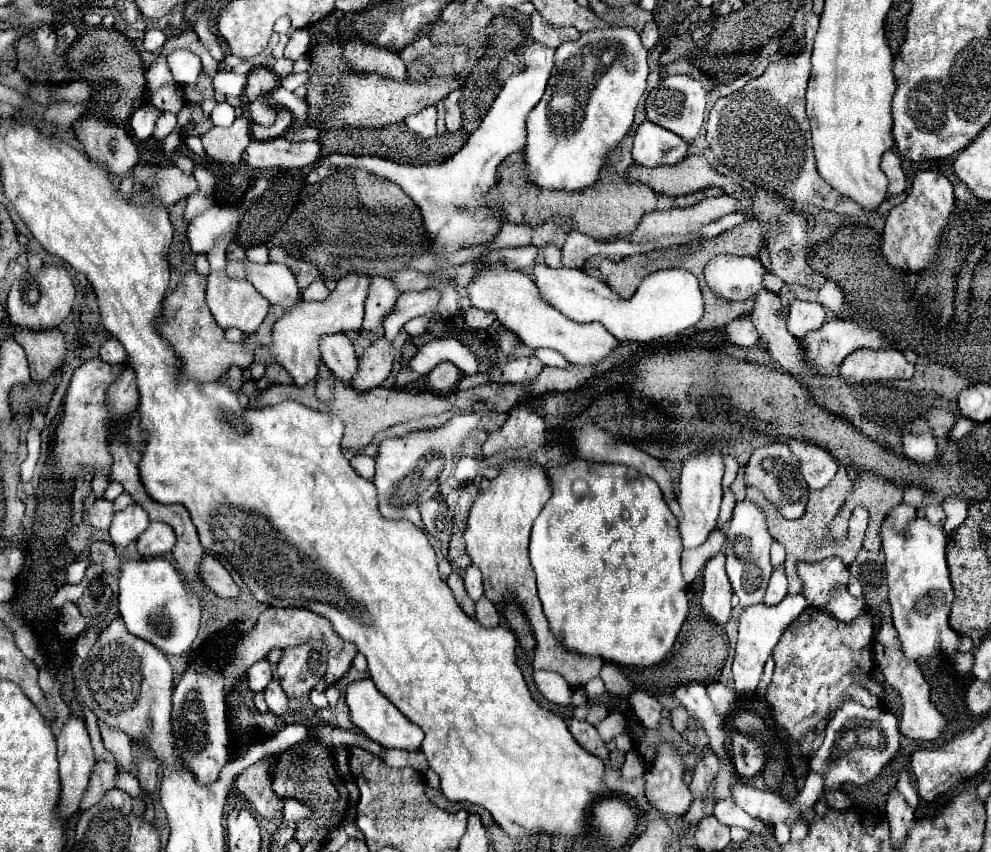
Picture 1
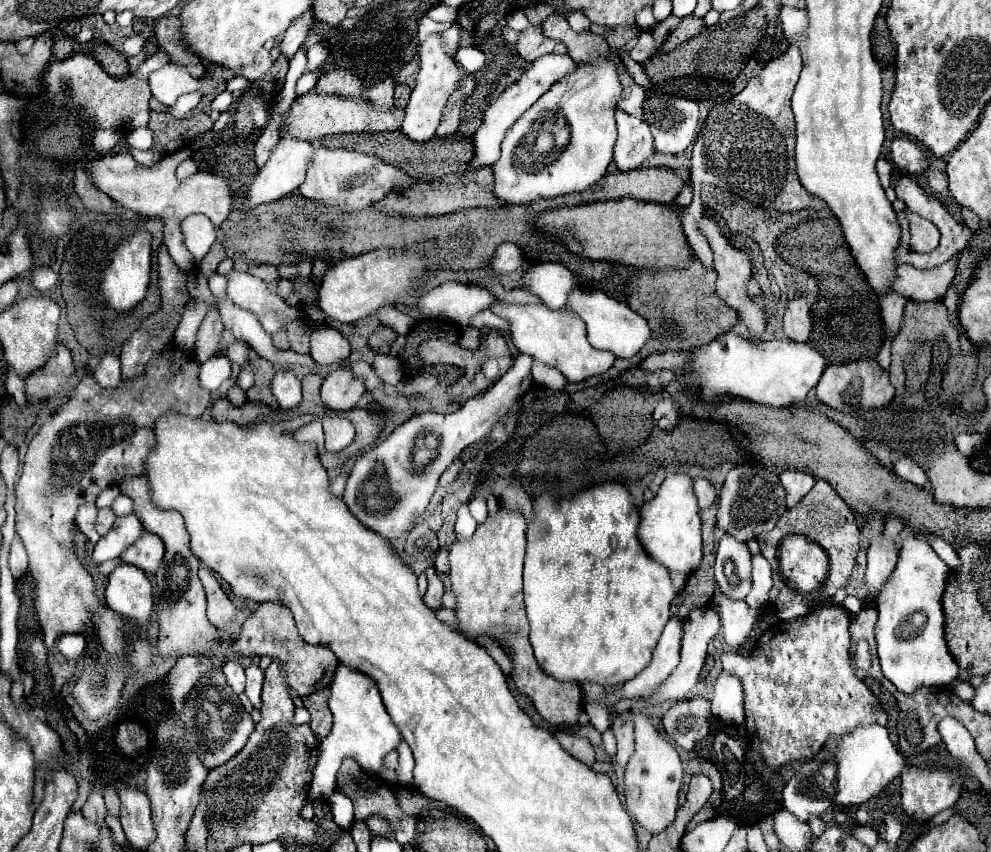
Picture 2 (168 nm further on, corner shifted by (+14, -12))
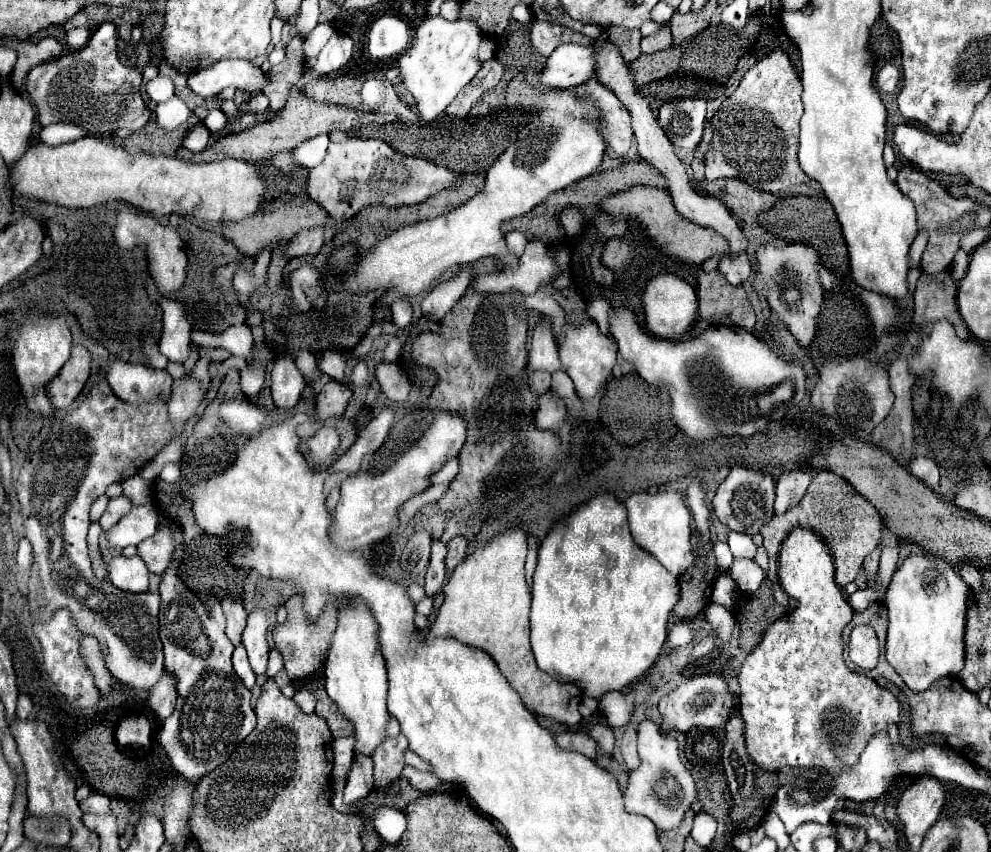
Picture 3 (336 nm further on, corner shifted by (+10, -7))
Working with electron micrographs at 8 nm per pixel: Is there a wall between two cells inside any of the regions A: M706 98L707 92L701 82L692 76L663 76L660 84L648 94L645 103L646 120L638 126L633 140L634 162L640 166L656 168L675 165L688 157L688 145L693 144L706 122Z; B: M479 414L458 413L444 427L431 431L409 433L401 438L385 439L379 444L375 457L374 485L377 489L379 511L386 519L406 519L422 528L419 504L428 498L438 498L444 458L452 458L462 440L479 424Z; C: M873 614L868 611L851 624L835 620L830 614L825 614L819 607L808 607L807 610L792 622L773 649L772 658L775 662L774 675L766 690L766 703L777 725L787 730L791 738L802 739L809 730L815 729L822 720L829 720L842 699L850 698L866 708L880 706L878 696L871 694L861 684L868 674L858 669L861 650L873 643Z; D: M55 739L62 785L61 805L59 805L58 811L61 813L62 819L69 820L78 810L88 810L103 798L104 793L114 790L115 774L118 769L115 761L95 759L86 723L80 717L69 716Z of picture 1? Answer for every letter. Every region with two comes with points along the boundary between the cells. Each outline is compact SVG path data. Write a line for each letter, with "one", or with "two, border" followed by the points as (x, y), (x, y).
A: two, border (646, 119), (669, 129), (688, 144)
B: one
C: one
D: two, border (97, 759), (90, 770), (87, 786), (80, 798), (79, 809)

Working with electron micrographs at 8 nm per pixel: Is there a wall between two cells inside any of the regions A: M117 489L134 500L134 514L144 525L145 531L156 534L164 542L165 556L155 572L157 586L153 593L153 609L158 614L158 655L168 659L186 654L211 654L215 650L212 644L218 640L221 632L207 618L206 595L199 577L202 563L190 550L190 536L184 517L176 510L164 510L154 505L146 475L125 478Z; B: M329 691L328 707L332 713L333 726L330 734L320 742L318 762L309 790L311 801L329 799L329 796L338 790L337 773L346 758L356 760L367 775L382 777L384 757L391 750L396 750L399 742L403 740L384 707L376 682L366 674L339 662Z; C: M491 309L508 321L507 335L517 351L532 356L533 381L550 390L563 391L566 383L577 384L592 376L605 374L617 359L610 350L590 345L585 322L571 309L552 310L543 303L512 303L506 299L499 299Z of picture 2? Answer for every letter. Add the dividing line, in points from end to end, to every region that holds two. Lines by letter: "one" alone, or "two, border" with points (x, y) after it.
A: one
B: one
C: two, border (533, 361), (537, 359), (541, 363), (555, 367), (568, 382)

